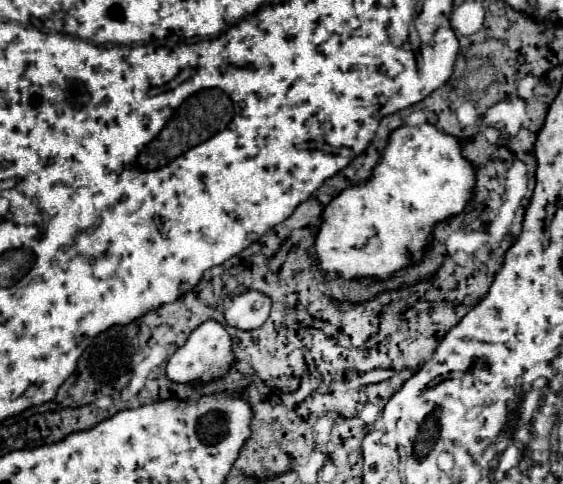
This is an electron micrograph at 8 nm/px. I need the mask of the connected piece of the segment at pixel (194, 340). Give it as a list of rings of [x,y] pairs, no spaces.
[[[206,320],[202,322],[186,340],[184,346],[180,346],[174,356],[168,360],[166,366],[166,376],[174,382],[174,384],[204,384],[204,374],[212,372],[212,380],[220,380],[228,374],[230,366],[232,366],[232,340],[228,338],[228,332],[222,324],[214,322],[214,320]]]

